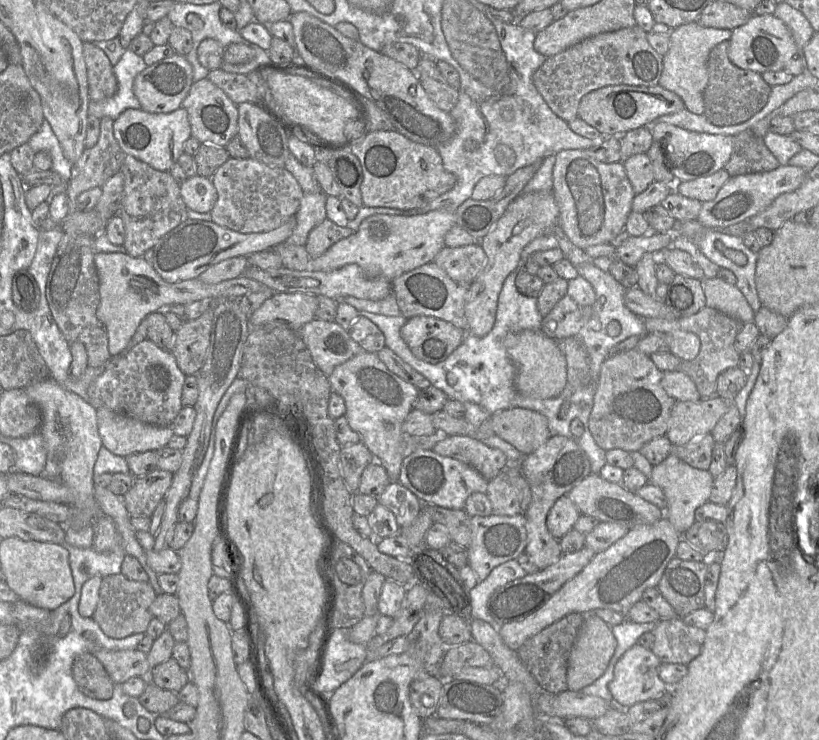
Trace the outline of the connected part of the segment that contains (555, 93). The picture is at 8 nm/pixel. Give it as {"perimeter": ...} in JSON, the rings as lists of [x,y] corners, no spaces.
{"perimeter":[[[633,26],[601,33],[545,60],[532,81],[550,109],[569,123],[578,117],[581,99],[588,93],[611,85],[655,86],[663,71],[663,57],[647,40],[647,33]]]}

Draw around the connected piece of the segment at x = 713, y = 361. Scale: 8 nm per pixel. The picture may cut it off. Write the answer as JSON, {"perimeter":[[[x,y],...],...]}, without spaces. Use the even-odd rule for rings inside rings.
{"perimeter":[[[708,306],[694,315],[675,320],[681,329],[696,334],[701,342],[698,355],[693,360],[682,360],[679,371],[694,381],[702,399],[711,398],[715,396],[718,375],[727,369],[738,367],[740,353],[736,351],[734,344],[743,323]]]}

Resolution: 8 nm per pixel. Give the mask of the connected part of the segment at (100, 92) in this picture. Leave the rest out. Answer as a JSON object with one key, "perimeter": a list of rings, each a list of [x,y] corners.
{"perimeter":[[[83,42],[87,70],[88,94],[91,101],[112,97],[118,88],[116,76],[106,54],[91,42]]]}

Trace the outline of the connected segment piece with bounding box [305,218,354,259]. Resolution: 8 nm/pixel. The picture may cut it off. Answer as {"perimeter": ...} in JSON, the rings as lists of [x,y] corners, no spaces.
{"perimeter":[[[326,218],[310,231],[305,248],[311,259],[317,258],[325,253],[333,244],[353,233],[354,231],[347,226],[340,227]]]}

